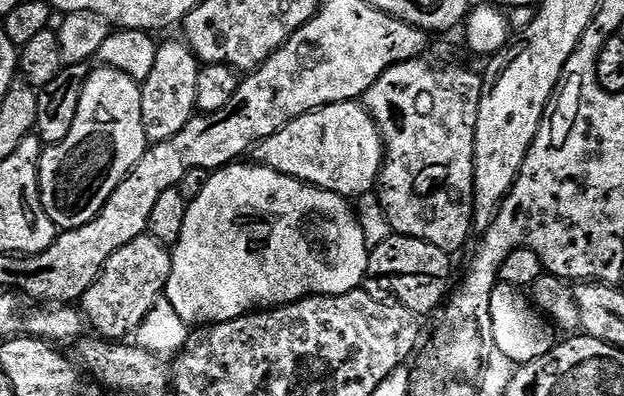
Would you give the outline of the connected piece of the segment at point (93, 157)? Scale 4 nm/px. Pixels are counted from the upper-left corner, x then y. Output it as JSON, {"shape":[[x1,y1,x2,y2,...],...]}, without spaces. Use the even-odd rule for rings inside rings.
{"shape":[[94,68,85,81,79,99,79,111,75,115,75,123,71,123,71,131,67,131,67,139,63,139,58,145,48,146,41,155,39,187,43,207,49,218,57,224,58,230,78,229,88,221,93,221,103,203,111,199,115,187,119,187,119,183,123,183,135,163,143,159,146,148,140,84,131,79,131,75,123,75,123,71]]}

